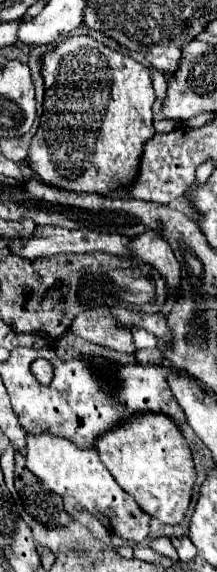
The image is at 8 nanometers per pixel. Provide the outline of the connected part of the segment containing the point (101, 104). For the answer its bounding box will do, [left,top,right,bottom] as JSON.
[28,36,156,194]

